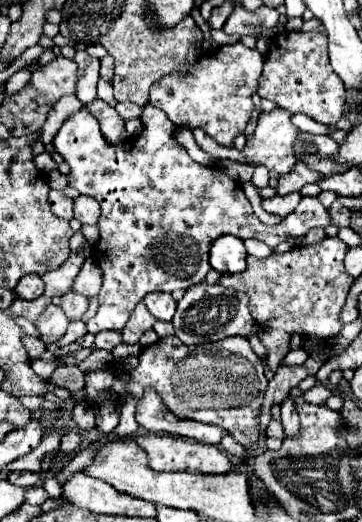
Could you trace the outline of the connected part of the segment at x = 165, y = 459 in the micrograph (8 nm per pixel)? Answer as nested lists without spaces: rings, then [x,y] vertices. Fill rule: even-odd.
[[[140,434],[136,436],[136,444],[148,454],[148,466],[158,472],[176,472],[176,470],[188,470],[192,474],[224,474],[232,470],[232,464],[226,456],[226,452],[218,450],[216,446],[206,446],[198,442],[190,442],[180,436],[170,434]]]

